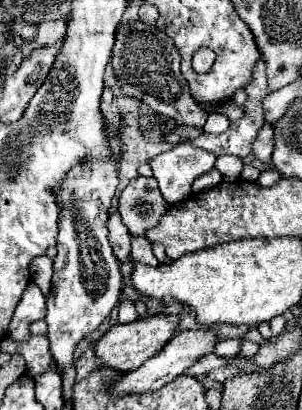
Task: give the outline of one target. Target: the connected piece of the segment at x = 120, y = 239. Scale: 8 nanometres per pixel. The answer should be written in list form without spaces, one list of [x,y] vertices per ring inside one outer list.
[[[111,213],[109,215],[107,229],[109,229],[109,241],[111,241],[111,247],[113,247],[115,257],[119,261],[127,261],[129,259],[129,253],[131,253],[131,239],[129,239],[129,231],[123,225],[119,213]]]

